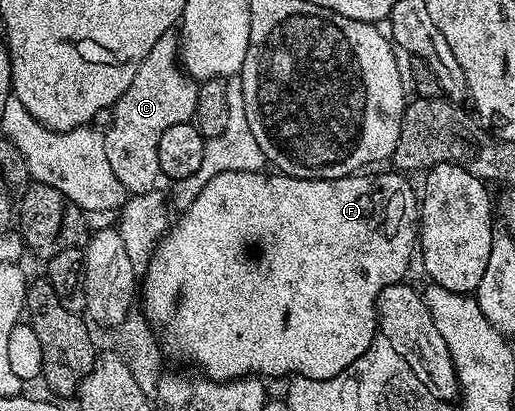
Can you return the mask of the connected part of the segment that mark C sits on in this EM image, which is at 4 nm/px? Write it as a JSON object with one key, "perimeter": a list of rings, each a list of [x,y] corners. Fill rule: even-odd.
{"perimeter":[[[171,31],[160,35],[152,51],[144,57],[144,63],[140,63],[140,71],[136,71],[136,79],[132,79],[128,91],[112,106],[110,130],[104,133],[108,161],[127,194],[147,193],[159,184],[160,135],[168,127],[176,127],[176,123],[190,121],[195,116],[199,86],[180,60],[179,34]]]}

